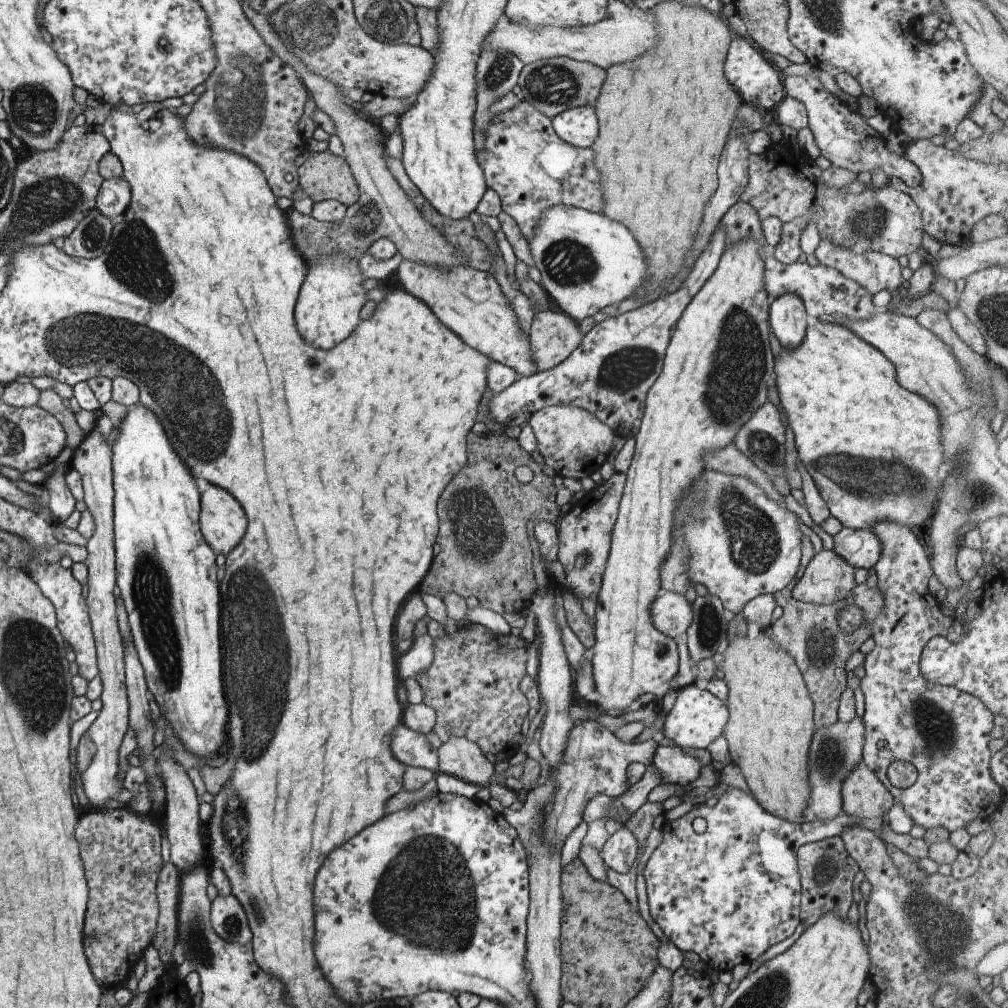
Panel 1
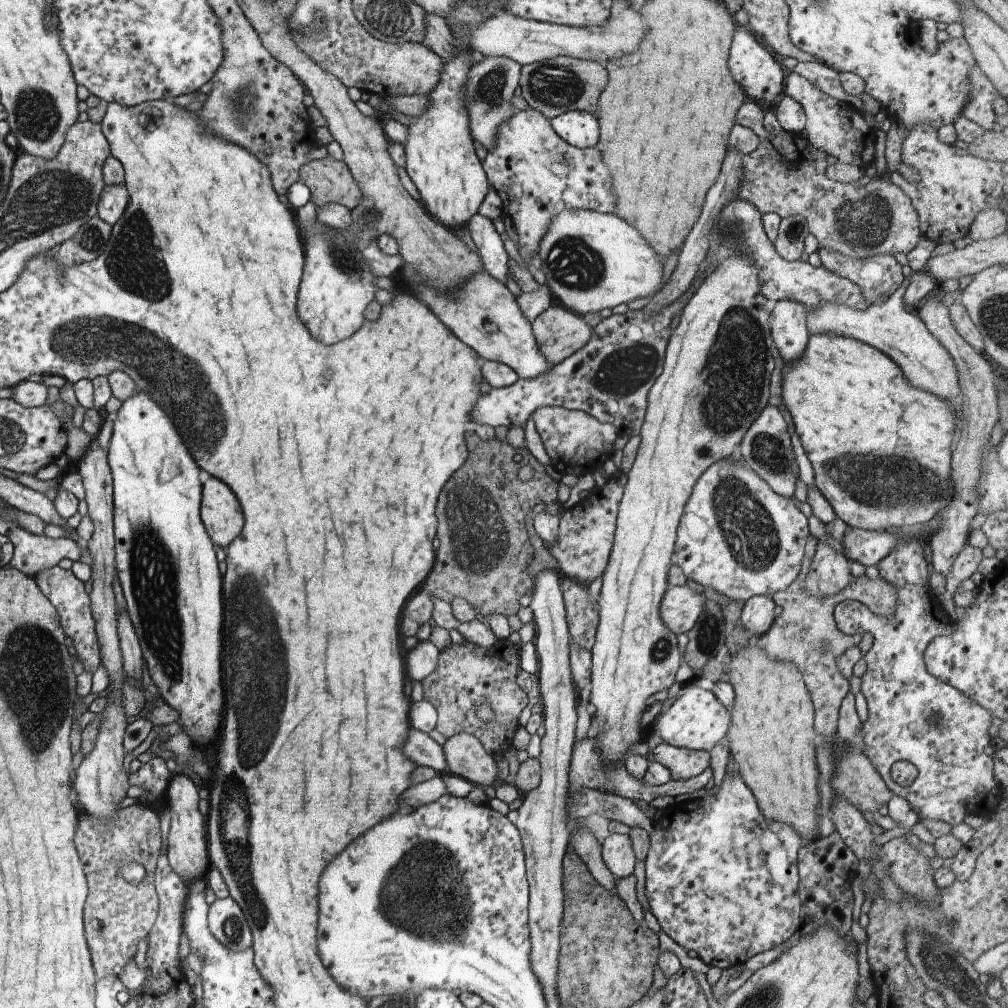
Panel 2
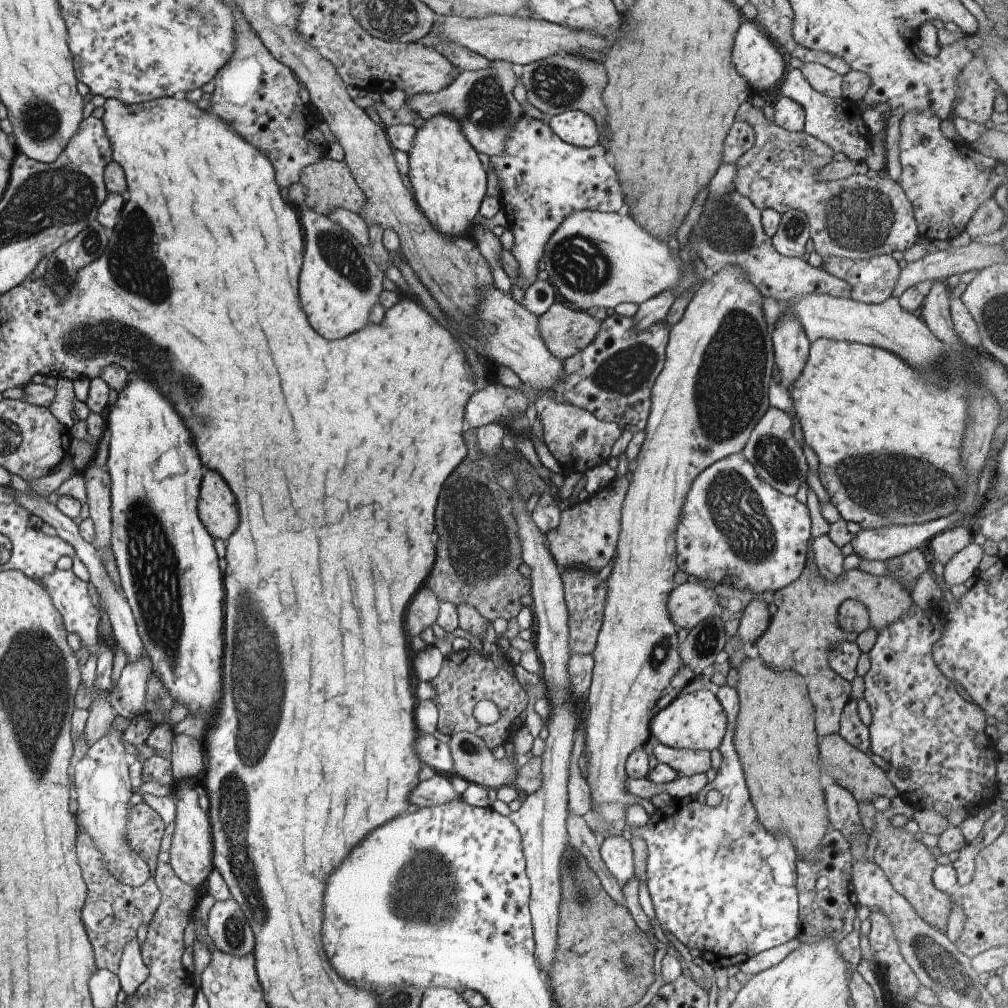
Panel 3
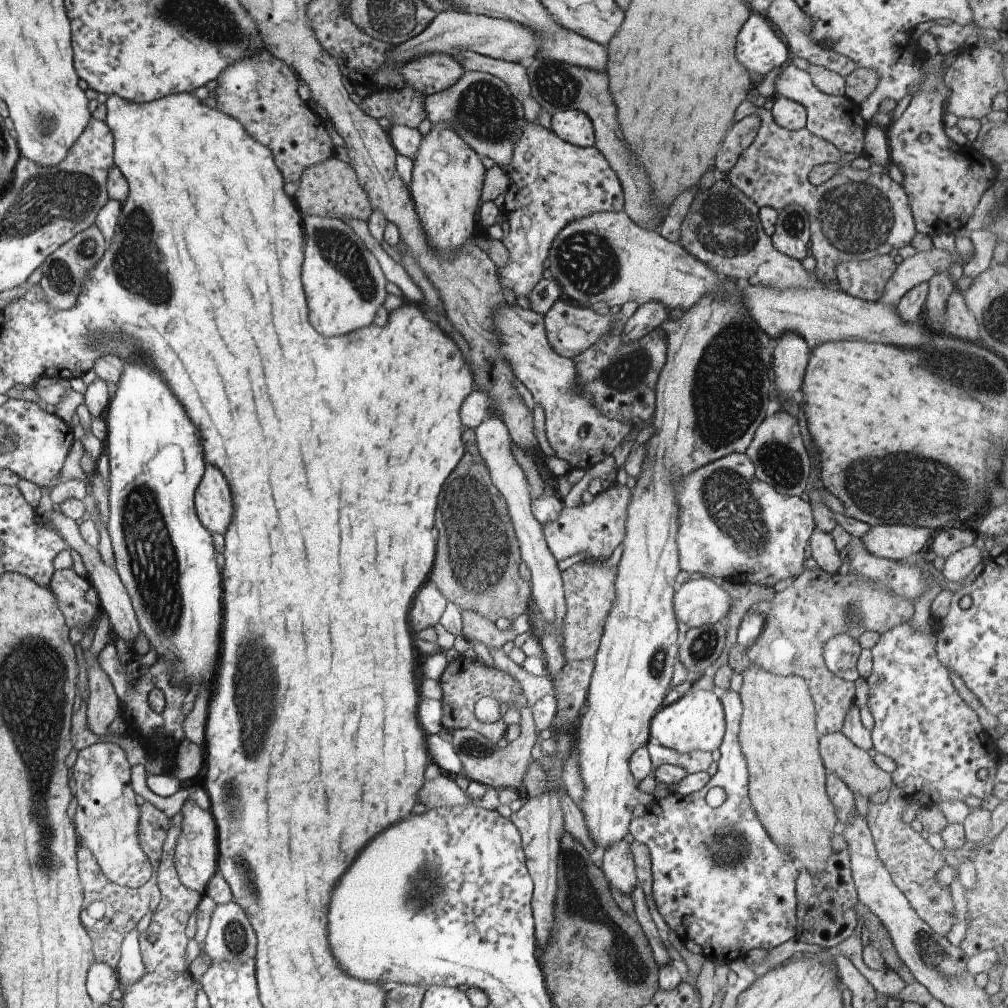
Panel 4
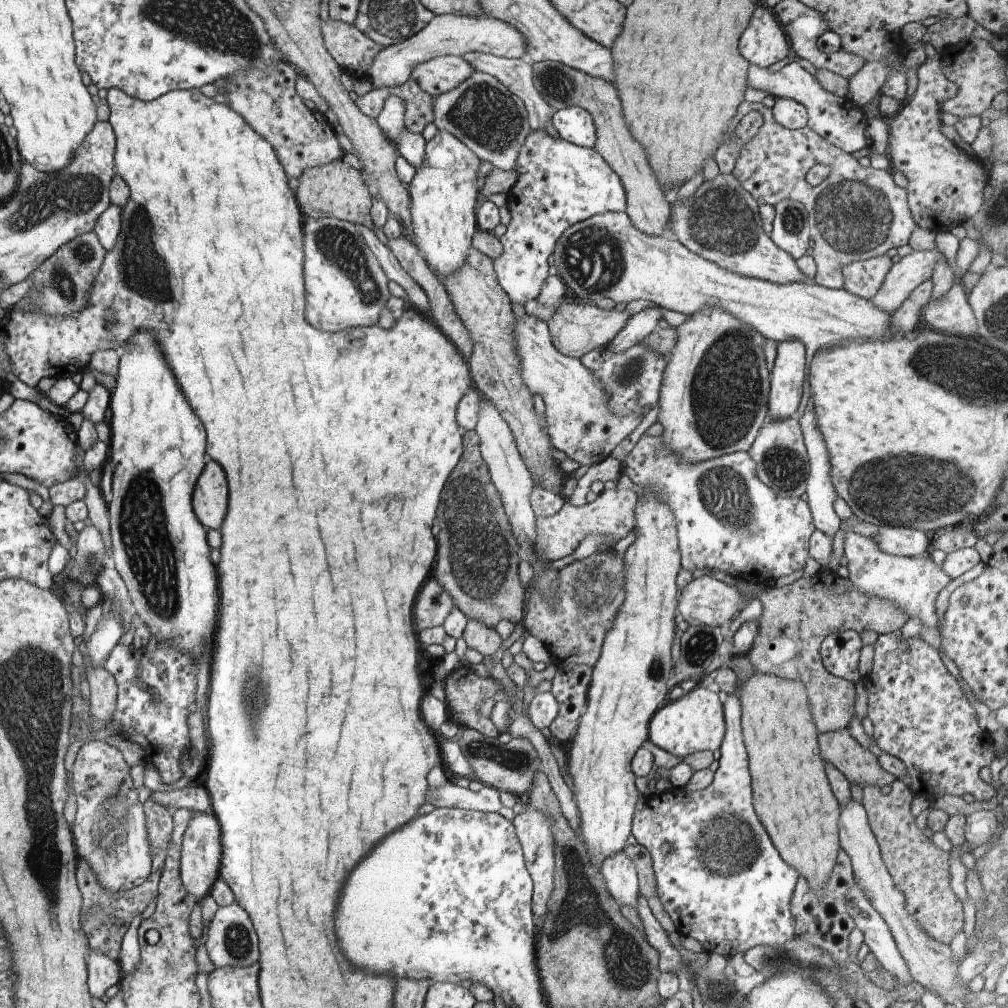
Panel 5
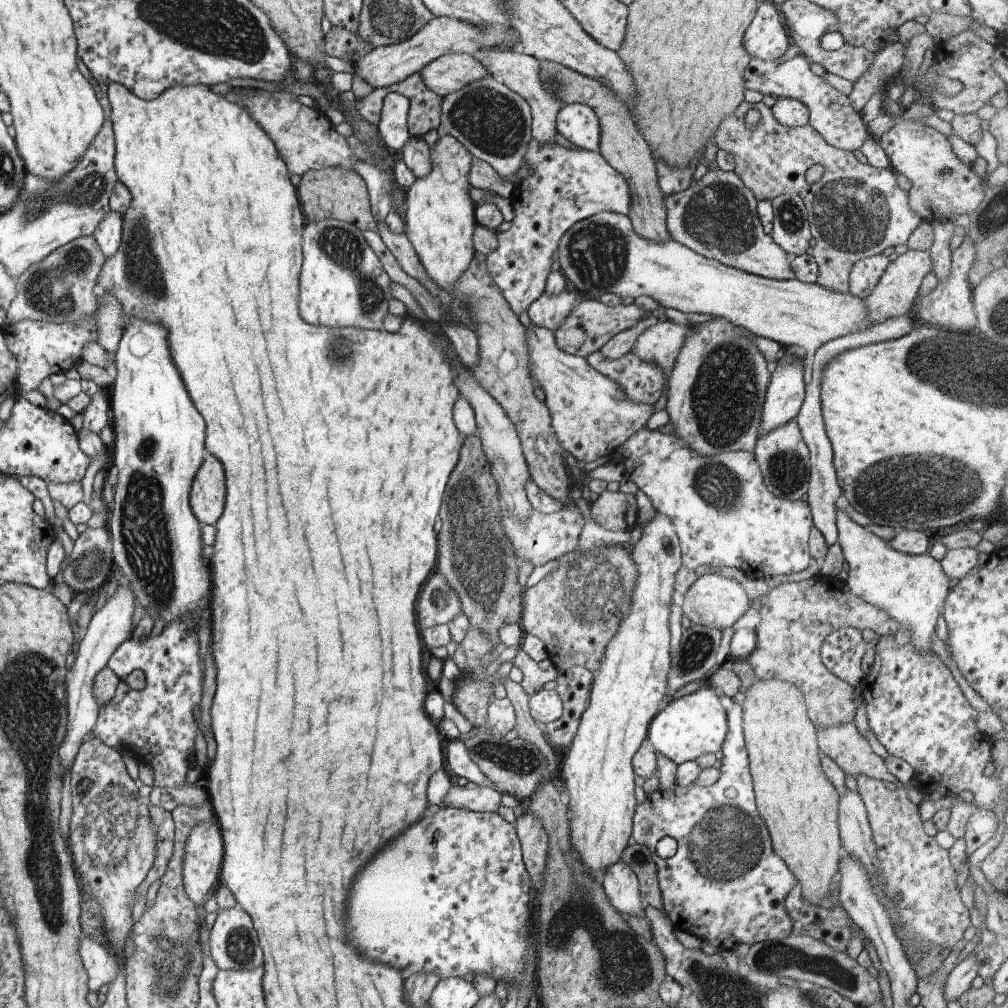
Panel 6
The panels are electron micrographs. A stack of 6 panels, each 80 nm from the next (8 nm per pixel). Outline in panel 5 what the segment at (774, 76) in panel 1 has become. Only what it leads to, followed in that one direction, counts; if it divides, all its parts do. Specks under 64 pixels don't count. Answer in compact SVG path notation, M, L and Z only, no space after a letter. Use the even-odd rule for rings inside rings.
M757 4L739 42L740 54L749 62L765 69L790 54L790 44L775 14Z

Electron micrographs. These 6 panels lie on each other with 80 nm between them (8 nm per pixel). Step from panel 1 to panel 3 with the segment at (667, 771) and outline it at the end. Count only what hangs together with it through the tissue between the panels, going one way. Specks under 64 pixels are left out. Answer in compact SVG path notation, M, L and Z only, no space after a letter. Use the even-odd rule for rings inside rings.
M659 743L653 754L659 763L670 765L679 777L706 773L711 767L710 751L680 750Z

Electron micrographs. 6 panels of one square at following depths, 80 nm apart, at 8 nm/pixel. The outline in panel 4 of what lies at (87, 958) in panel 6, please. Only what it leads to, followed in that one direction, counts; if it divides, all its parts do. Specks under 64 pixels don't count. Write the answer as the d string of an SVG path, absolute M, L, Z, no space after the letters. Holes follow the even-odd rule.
M94 961L89 968L88 991L94 1004L108 1004L112 999L112 992L119 988L119 978L116 970L110 968L106 963Z

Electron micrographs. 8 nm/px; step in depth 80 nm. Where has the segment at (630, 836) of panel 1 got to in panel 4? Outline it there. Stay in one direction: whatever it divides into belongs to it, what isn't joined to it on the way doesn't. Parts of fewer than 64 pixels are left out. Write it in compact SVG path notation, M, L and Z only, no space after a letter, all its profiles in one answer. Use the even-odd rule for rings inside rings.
M622 839L600 852L600 860L610 886L629 896L638 885L631 845Z

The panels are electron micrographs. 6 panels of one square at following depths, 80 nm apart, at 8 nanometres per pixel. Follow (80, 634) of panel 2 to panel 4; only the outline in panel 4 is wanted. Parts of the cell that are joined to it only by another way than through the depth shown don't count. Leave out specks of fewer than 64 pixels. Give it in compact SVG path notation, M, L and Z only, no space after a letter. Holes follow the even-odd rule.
M73 568L58 570L52 576L50 584L58 608L62 611L69 627L82 626L85 633L88 632L91 622L94 622L101 613L99 606L86 598L90 587L88 580L78 576Z

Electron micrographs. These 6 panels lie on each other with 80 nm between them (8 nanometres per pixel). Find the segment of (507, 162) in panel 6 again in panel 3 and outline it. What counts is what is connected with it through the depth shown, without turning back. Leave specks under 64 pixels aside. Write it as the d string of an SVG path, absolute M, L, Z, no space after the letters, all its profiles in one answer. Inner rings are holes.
M505 60L490 61L486 68L461 71L456 80L440 92L418 93L407 97L407 107L425 120L438 113L448 113L461 124L469 143L489 157L503 154L508 133L515 128L523 109L514 98L513 90L518 84L519 67Z

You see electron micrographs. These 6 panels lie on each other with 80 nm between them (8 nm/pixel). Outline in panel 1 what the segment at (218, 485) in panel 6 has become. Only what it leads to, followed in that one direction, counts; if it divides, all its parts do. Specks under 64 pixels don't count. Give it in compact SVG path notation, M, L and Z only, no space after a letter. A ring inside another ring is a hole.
M209 484L201 495L199 525L210 548L227 556L246 532L246 514L228 492Z

